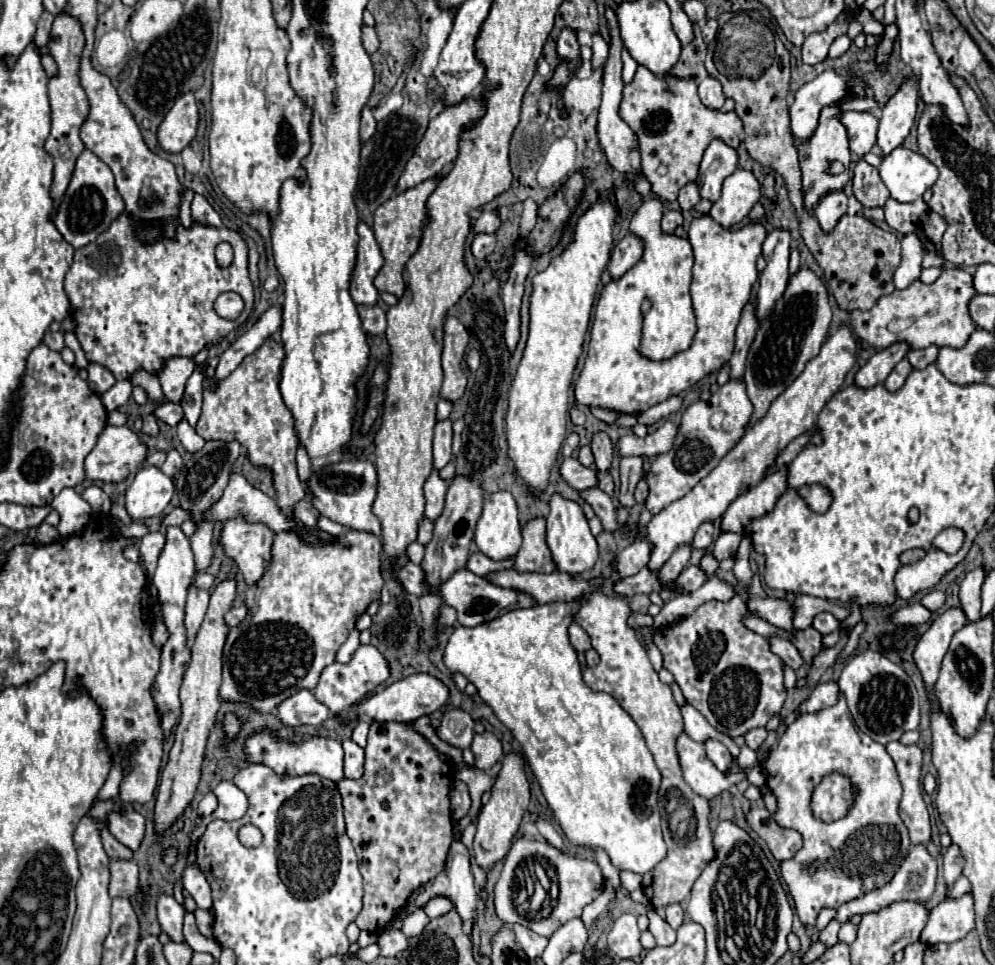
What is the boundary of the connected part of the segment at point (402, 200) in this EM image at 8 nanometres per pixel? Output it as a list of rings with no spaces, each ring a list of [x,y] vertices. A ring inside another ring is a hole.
[[[430,177],[428,181],[422,181],[420,185],[412,187],[412,189],[406,189],[402,193],[396,193],[392,195],[386,203],[382,203],[376,213],[374,213],[374,235],[376,235],[376,241],[382,249],[382,255],[384,255],[384,265],[382,269],[378,271],[376,279],[374,279],[374,285],[380,293],[392,293],[396,297],[402,297],[404,291],[406,291],[406,283],[404,283],[404,265],[408,263],[408,259],[418,251],[420,247],[420,241],[422,241],[422,233],[426,229],[426,223],[428,223],[428,207],[426,207],[426,201],[428,197],[432,195],[432,191],[436,189],[440,177]]]

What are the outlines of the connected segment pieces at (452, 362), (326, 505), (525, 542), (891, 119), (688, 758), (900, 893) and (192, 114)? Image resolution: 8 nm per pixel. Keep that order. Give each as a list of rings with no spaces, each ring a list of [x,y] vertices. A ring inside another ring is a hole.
[[[446,317],[443,331],[443,381],[440,397],[454,403],[464,395],[468,381],[462,369],[462,357],[468,347],[468,331],[456,317]]]
[[[346,459],[340,463],[328,463],[316,469],[304,483],[308,489],[308,501],[328,519],[346,525],[348,529],[364,529],[380,535],[380,521],[372,513],[376,497],[376,467],[368,459]]]
[[[530,519],[522,529],[522,547],[516,555],[518,571],[552,573],[556,569],[550,551],[546,547],[546,519]]]
[[[908,77],[900,89],[890,97],[890,101],[882,107],[880,127],[878,127],[878,145],[884,155],[888,155],[894,147],[902,145],[908,137],[918,111],[918,79]]]
[[[682,733],[676,741],[680,765],[682,765],[682,775],[684,781],[692,787],[694,793],[698,793],[704,799],[714,799],[722,791],[726,791],[730,785],[734,785],[740,777],[734,775],[724,775],[720,773],[712,761],[708,761],[704,753],[704,745],[692,741],[686,733]]]
[[[914,845],[910,849],[910,853],[906,855],[904,863],[900,865],[900,869],[896,871],[896,875],[884,887],[874,889],[870,893],[864,893],[862,897],[856,897],[856,899],[840,905],[836,919],[840,923],[846,923],[852,915],[864,915],[864,913],[876,911],[876,909],[880,909],[884,905],[890,905],[892,901],[902,901],[902,899],[908,899],[908,901],[926,901],[932,895],[934,883],[936,883],[936,861],[932,859],[932,855],[928,853],[928,849],[924,845]]]
[[[188,91],[174,103],[168,117],[164,117],[164,125],[160,125],[158,141],[162,149],[168,153],[180,153],[196,137],[198,121],[198,101],[194,99],[194,93]]]

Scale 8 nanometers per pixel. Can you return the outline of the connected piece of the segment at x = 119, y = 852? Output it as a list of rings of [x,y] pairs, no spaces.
[[[106,827],[100,829],[100,837],[102,837],[102,845],[104,845],[104,851],[108,853],[108,857],[114,857],[114,859],[132,859],[132,851],[128,847],[124,847],[120,841],[116,841]]]

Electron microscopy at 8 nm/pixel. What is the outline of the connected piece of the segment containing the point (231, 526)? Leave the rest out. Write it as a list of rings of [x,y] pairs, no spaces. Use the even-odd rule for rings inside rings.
[[[242,515],[224,521],[220,533],[220,545],[224,555],[234,559],[246,585],[254,585],[270,561],[272,529],[264,523],[248,523]]]

